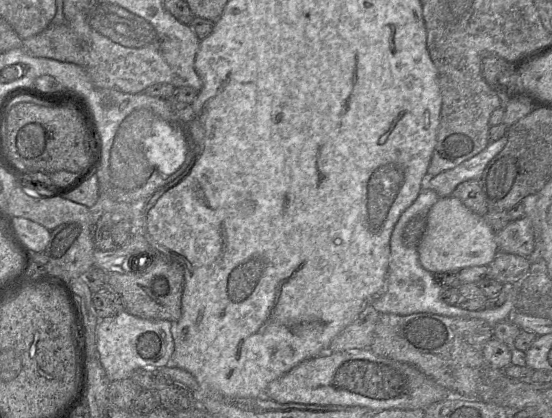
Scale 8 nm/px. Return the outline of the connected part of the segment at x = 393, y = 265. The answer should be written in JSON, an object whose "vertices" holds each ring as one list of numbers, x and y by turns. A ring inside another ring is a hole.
{"vertices":[[427,187,422,188,415,202,407,208,395,224,390,239,390,257,387,277,383,291,371,302,372,307,380,314,410,315,414,313,433,313,446,317,476,318,485,321,491,328,502,321,511,320,515,312,516,299,519,295,519,283,506,283,507,297,499,307,487,307,480,311,469,311,459,306,450,306,441,300,441,286,435,281,435,276,426,270,419,262,417,247,406,246,403,243,403,232,407,223,414,217,425,217,430,208,439,200,438,194]]}

